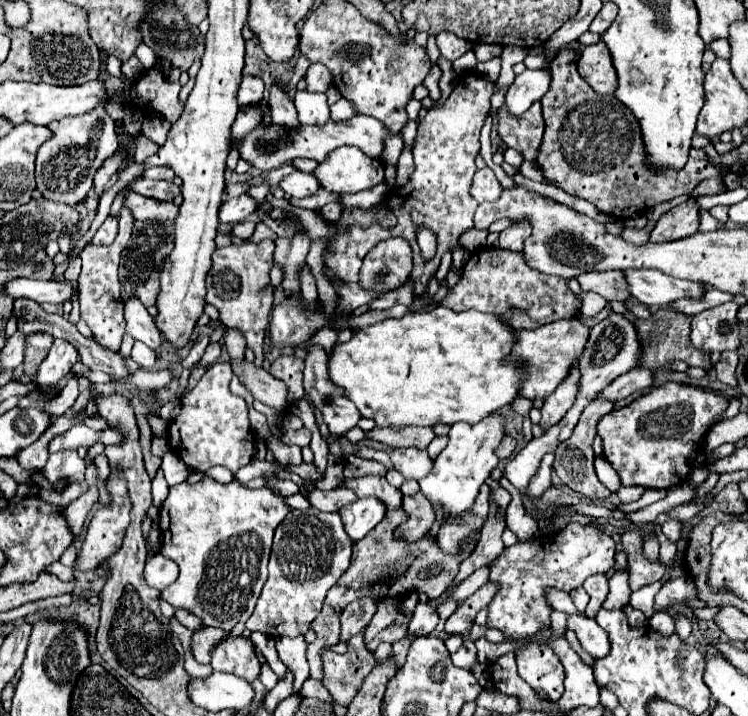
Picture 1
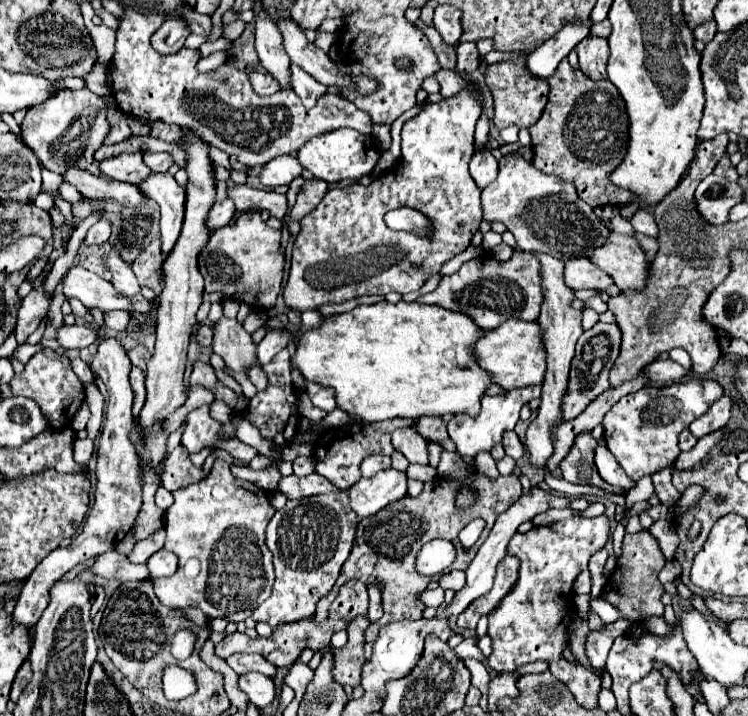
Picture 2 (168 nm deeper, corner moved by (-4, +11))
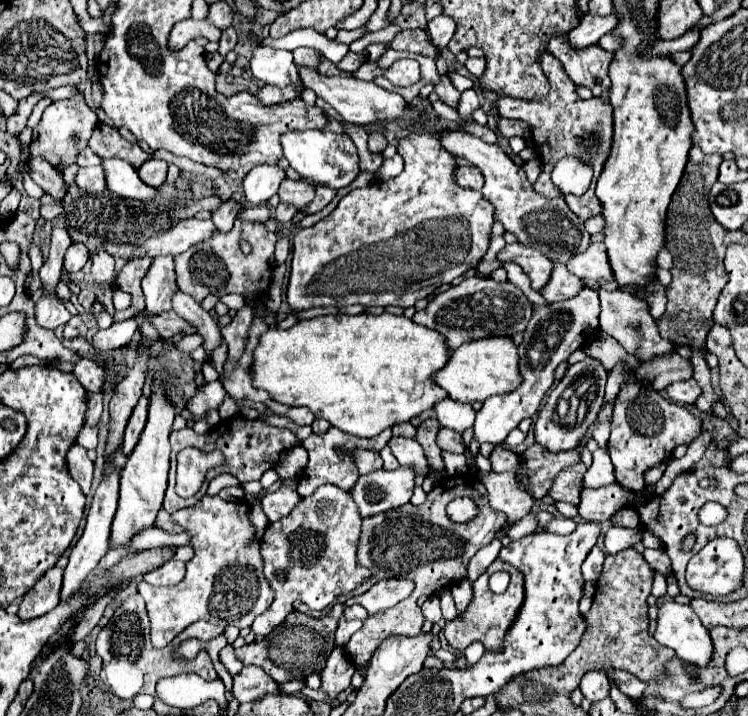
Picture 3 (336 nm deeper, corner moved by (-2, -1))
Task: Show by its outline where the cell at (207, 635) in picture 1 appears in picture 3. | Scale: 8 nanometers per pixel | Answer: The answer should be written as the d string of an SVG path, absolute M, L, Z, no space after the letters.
M335 604L325 616L321 618L313 618L309 614L303 612L291 612L287 616L287 620L283 622L283 626L277 628L277 664L269 658L269 644L271 638L265 638L261 642L253 642L253 644L245 644L241 648L235 650L237 658L249 666L255 664L259 668L263 668L273 680L277 682L289 682L289 680L305 680L309 674L313 672L321 672L331 650L335 648L333 642L333 634L337 630L337 622L343 616L343 604Z

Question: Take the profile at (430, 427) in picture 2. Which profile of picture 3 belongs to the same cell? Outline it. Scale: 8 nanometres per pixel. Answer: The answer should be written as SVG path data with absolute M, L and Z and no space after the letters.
M441 428L439 436L437 436L437 444L441 450L445 452L455 452L455 454L465 454L465 444L459 432L449 430L449 428Z

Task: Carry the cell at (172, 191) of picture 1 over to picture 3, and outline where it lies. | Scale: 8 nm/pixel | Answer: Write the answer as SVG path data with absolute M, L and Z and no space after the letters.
M91 166L91 168L79 168L75 174L75 184L77 188L85 192L101 192L105 188L105 174L101 166Z

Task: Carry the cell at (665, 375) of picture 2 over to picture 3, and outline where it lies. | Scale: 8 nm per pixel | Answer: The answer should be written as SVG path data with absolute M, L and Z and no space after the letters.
M685 380L685 382L677 382L677 384L669 384L667 394L671 400L675 400L679 404L695 404L697 398L701 396L701 388L695 380Z

